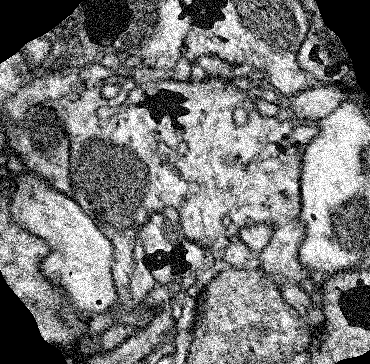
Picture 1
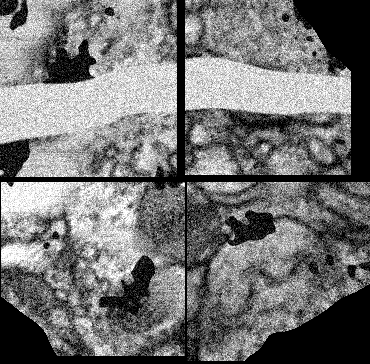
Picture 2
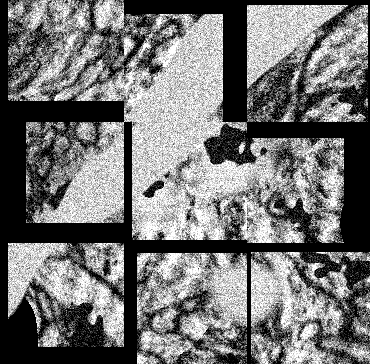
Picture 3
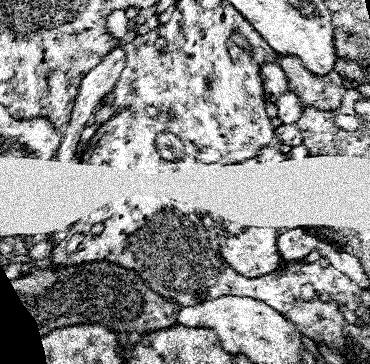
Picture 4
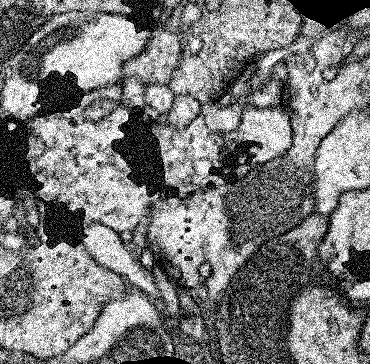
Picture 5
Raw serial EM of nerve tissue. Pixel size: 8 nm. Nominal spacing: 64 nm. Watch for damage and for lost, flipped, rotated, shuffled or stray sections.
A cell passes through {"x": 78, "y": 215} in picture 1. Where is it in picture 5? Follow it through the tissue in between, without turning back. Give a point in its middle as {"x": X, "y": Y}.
{"x": 351, "y": 155}

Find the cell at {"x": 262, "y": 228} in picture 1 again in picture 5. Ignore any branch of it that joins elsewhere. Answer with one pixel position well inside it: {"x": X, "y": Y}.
{"x": 133, "y": 88}

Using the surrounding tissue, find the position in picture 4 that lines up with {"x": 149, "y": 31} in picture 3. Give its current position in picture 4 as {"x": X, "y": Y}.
{"x": 62, "y": 242}

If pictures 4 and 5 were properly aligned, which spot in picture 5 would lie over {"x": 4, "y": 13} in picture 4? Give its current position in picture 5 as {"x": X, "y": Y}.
{"x": 7, "y": 318}

